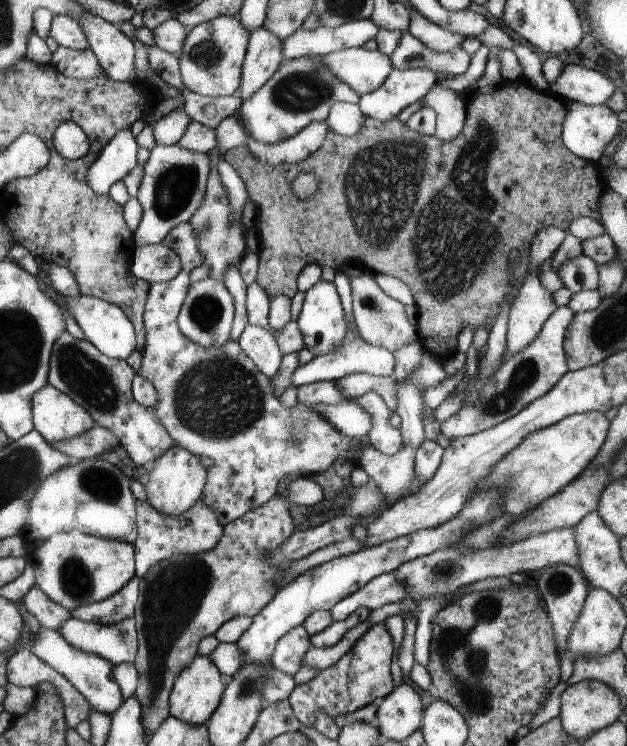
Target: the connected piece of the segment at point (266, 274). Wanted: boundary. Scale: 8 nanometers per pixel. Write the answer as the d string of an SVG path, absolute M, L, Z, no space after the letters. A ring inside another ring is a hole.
M505 82L503 86L499 84L499 88L493 92L493 94L487 94L487 96L477 96L477 98L469 98L465 102L467 106L467 120L465 120L465 126L463 130L451 140L451 142L441 142L437 140L433 134L431 136L423 136L415 130L411 130L407 124L403 124L401 120L391 118L387 122L379 122L379 120L373 120L373 118L367 118L363 128L351 136L351 138L345 138L345 136L339 136L335 132L329 132L327 130L327 136L323 140L323 144L311 152L307 158L303 158L301 162L295 162L295 164L269 164L265 160L259 160L255 158L255 154L249 150L249 146L237 146L237 148L231 148L227 150L221 158L229 162L229 166L239 174L239 178L245 182L245 190L249 194L249 200L253 200L255 208L257 208L257 216L255 216L255 228L257 228L257 238L259 238L259 266L257 266L257 284L267 292L267 296L273 300L275 296L287 296L289 300L297 294L297 272L305 266L305 264L319 264L321 268L329 266L333 268L335 272L337 270L343 270L343 268L361 268L369 274L383 274L383 278L395 278L395 280L403 280L411 290L413 290L413 298L417 302L417 334L419 334L419 342L423 346L425 352L431 352L433 356L437 358L447 358L451 356L455 350L457 350L457 334L461 330L463 324L471 324L475 330L479 326L487 326L491 328L491 324L495 322L497 318L497 312L499 312L499 304L505 296L505 290L507 290L507 284L513 282L517 286L521 286L517 282L523 280L525 272L527 272L527 266L529 266L529 248L531 248L531 242L535 238L535 234L545 228L545 226L555 226L555 228L561 228L561 230L567 230L567 226L571 224L573 218L577 216L585 216L585 218L593 218L593 220L599 220L599 196L601 192L605 190L607 182L601 178L599 170L597 170L597 164L591 164L575 154L571 154L565 144L563 144L563 122L565 122L565 116L567 116L567 110L565 110L565 100L553 96L551 92L541 92L541 90L535 90L533 86L525 86L527 82ZM299 174L313 174L315 180L317 180L317 190L315 194L309 198L309 200L299 200L293 192L291 192L291 184L293 180L299 176ZM517 250L519 252L519 260L511 262L511 252ZM487 318L493 318L491 322L485 322Z

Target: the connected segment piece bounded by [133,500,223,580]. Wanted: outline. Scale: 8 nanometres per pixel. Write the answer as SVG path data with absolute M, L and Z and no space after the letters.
M135 500L135 512L137 512L137 518L135 518L137 538L133 546L135 546L135 574L139 580L149 572L153 564L163 562L173 554L183 554L183 556L205 554L223 536L223 526L217 522L213 510L209 510L201 502L195 502L187 512L175 518L159 514L149 502L143 502L143 500Z

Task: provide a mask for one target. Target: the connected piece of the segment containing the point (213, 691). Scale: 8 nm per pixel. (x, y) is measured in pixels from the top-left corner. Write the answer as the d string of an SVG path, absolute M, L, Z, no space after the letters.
M197 654L193 664L189 668L185 668L173 684L173 690L169 694L169 712L173 718L177 718L189 726L203 726L203 724L207 724L207 720L213 716L213 712L221 704L225 688L227 688L227 680L219 672L219 668L207 656Z

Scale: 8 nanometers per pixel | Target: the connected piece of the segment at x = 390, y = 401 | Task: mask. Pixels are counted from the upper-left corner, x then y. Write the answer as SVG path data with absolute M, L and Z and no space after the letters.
M349 374L337 380L339 388L343 388L349 398L355 400L357 396L363 396L365 390L371 390L371 392L377 392L385 400L385 404L395 412L397 400L395 400L393 382L395 380L391 376L381 378L381 376L371 376L371 374Z

